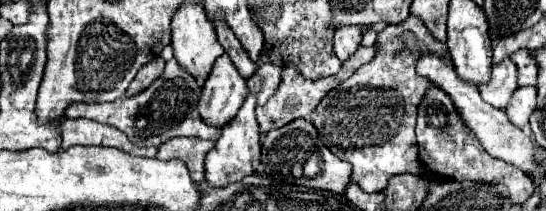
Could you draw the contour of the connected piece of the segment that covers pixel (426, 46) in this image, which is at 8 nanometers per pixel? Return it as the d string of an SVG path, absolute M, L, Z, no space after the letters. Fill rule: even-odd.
M408 16L402 24L386 26L382 32L378 32L376 42L378 48L374 60L356 70L338 88L328 92L312 112L312 122L320 140L326 142L328 148L340 156L340 160L352 164L354 182L364 192L382 192L392 174L422 172L414 126L418 104L422 102L422 96L428 92L428 88L434 86L434 82L416 72L416 62L423 53L446 56L446 46L430 36L426 24L422 24L422 20L416 16ZM404 30L412 30L418 38L416 52L406 50L406 46L398 40L400 32ZM398 50L402 50L400 56L396 56Z

